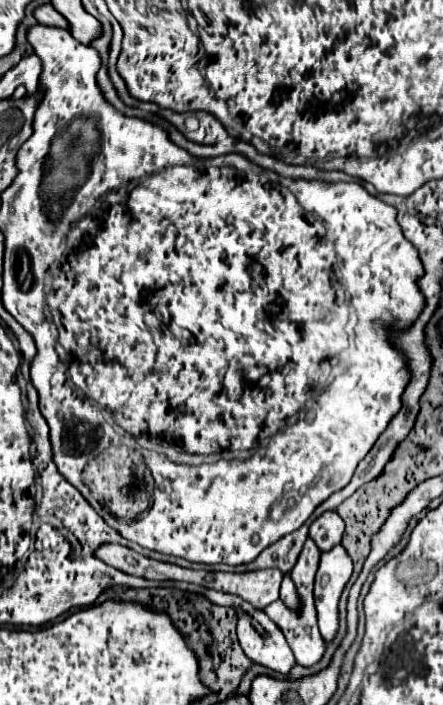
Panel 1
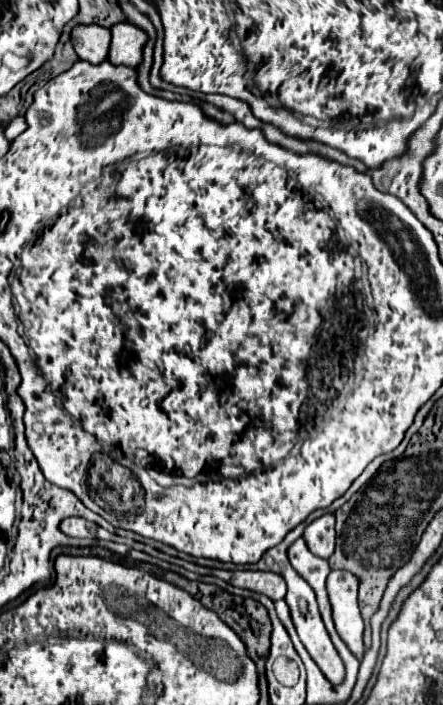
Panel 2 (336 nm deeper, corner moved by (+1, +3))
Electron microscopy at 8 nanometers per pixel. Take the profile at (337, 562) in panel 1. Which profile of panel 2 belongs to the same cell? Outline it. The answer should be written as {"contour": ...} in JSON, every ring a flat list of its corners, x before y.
{"contour":[[333,570,327,578,327,592,333,606,333,620,341,640,355,654,355,658,363,660,363,618,357,604,357,578,345,570]]}

